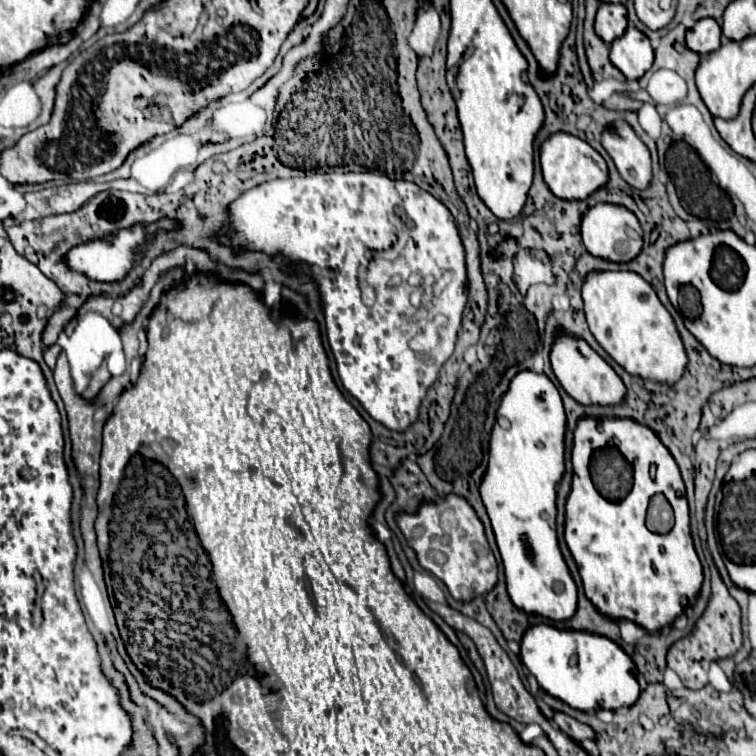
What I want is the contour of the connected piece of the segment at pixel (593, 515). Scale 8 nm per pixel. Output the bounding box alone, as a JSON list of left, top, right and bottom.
[565,418,703,632]

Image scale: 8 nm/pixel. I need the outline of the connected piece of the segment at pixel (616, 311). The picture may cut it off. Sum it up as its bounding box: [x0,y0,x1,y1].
[583,272,687,386]

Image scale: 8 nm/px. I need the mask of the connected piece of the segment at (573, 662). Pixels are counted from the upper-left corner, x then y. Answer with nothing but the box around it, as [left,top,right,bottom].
[521,624,639,710]

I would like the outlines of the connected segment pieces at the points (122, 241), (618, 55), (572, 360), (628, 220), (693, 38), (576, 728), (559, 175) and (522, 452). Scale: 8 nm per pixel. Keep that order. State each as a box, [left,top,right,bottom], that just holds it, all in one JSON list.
[[66,218,175,282],[611,26,653,80],[551,334,627,406],[581,204,643,262],[687,18,721,54],[553,712,597,740],[541,132,607,200],[479,370,577,622]]

